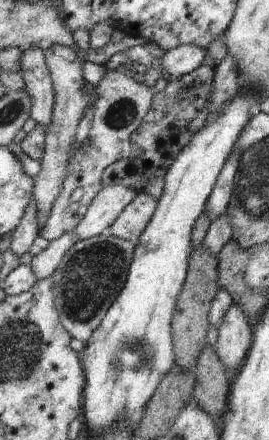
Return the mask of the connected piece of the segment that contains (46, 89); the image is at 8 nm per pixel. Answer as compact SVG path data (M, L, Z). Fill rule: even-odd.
M29 48L19 58L25 89L31 98L30 117L47 129L53 118L54 86L49 74L45 52Z

